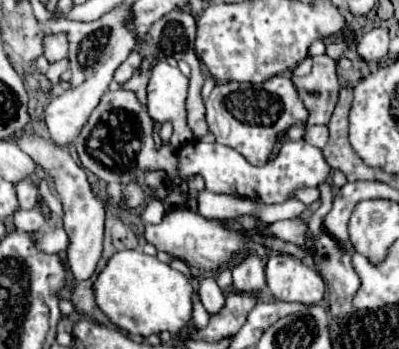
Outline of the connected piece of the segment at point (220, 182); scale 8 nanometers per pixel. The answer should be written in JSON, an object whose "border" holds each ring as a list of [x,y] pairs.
{"border":[[[188,141],[184,149],[178,151],[178,177],[180,181],[188,181],[196,175],[202,175],[206,181],[206,189],[214,193],[228,193],[240,195],[264,203],[282,203],[288,195],[300,187],[312,187],[326,183],[330,175],[330,167],[322,157],[322,151],[312,147],[306,141],[284,143],[278,157],[262,167],[250,165],[238,151],[232,147],[224,147],[218,143],[204,143],[204,141]]]}

